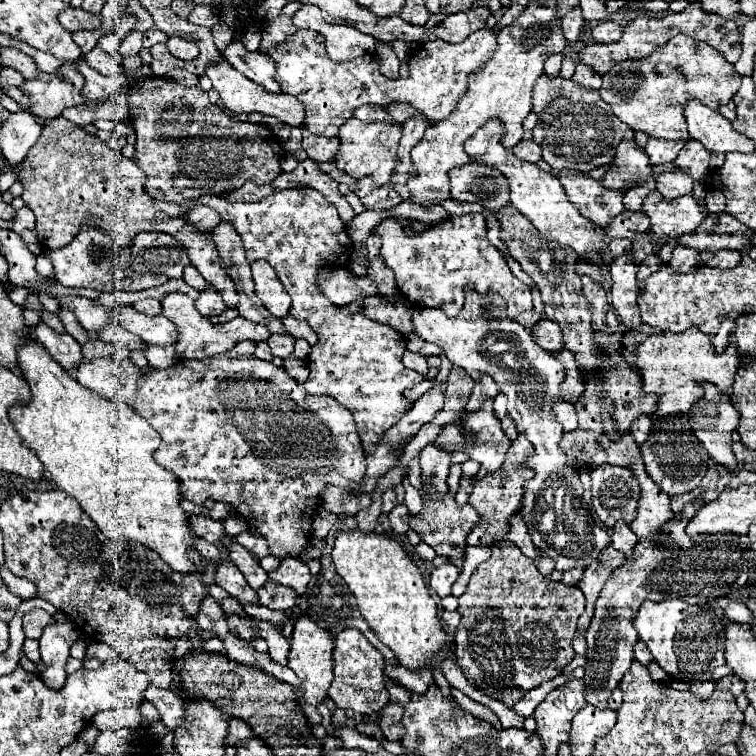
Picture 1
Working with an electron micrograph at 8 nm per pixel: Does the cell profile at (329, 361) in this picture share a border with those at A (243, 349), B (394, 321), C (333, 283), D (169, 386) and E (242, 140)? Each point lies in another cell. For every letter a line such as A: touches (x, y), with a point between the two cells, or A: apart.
A: apart
B: touches (383, 323)
C: touches (320, 288)
D: touches (342, 407)
E: touches (184, 202)

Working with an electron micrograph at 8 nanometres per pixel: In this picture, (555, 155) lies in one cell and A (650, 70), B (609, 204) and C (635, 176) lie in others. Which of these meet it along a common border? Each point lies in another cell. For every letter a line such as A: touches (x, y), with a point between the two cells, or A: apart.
A: touches (614, 114)
B: touches (572, 169)
C: touches (616, 146)

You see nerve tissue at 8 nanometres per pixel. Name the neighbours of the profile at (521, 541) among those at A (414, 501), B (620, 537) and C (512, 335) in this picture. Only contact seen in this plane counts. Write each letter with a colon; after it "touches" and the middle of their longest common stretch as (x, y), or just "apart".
A: apart
B: apart
C: touches (527, 529)

